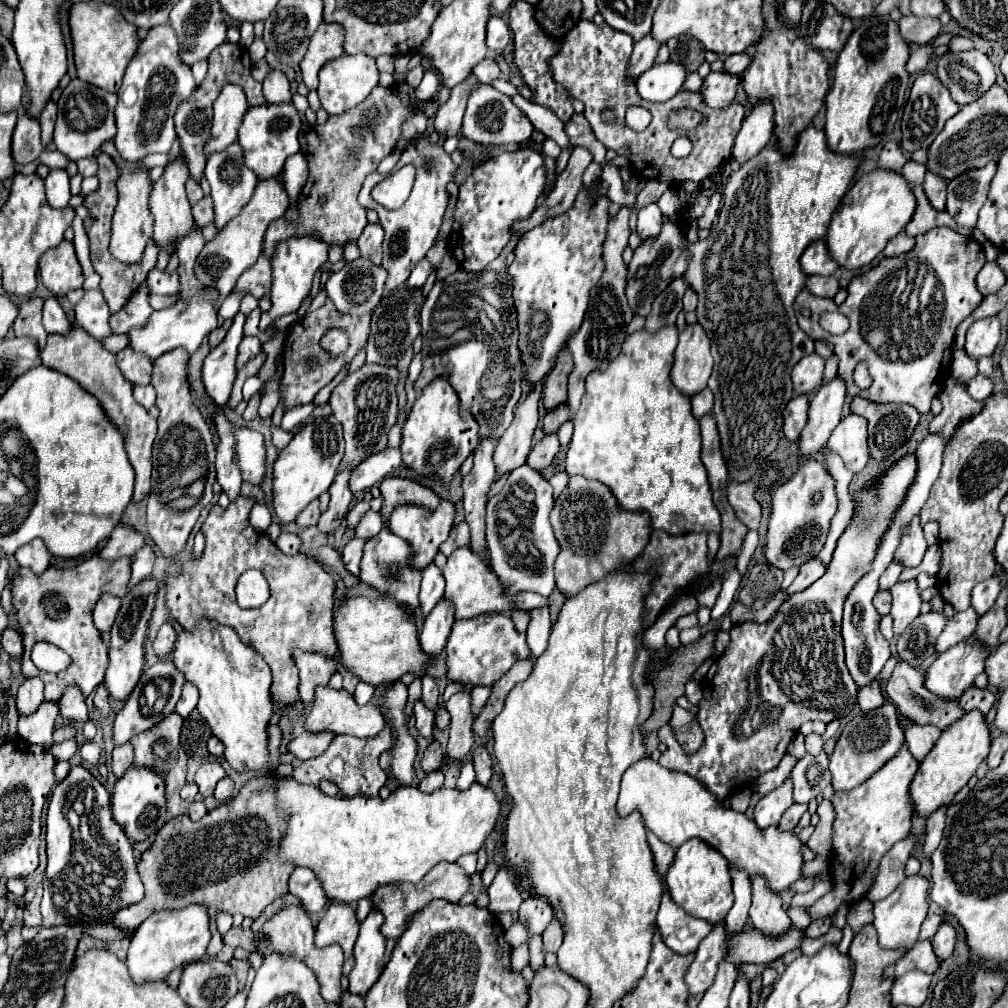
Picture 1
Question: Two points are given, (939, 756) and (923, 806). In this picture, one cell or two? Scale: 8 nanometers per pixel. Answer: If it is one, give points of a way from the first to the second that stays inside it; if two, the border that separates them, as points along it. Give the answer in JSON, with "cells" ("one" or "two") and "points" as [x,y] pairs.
{"cells":"one","points":[[937,781]]}

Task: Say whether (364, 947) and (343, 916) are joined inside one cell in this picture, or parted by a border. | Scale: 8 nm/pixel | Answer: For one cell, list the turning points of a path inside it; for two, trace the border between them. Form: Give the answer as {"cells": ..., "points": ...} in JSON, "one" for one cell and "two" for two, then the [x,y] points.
{"cells":"two","points":[[349,977],[349,974],[351,974],[353,968],[355,967],[353,948],[358,938],[360,923]]}

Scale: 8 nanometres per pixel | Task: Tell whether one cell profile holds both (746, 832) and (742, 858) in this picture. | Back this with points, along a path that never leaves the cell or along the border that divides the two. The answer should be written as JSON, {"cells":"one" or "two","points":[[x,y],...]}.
{"cells":"one","points":[[739,845]]}

